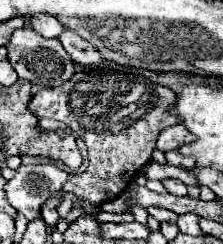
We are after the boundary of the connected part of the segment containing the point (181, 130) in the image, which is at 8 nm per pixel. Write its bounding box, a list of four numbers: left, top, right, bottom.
[156,123,194,153]

